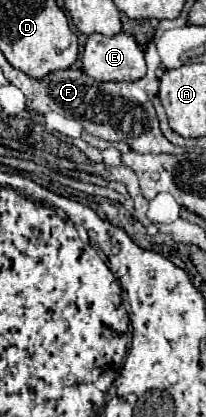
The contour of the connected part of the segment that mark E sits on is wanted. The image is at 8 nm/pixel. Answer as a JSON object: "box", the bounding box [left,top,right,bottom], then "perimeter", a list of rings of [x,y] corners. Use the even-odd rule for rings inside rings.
{"box":[81,32,147,82],"perimeter":[[[125,32],[115,36],[91,34],[85,42],[81,62],[91,78],[107,82],[133,82],[147,72],[143,50]]]}

